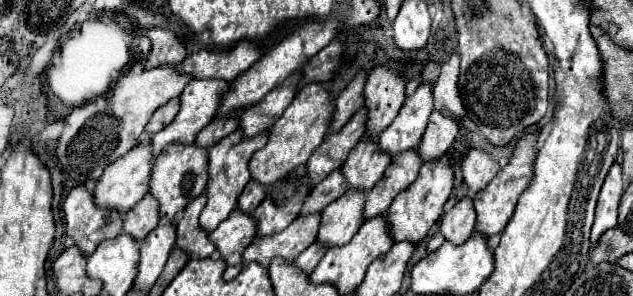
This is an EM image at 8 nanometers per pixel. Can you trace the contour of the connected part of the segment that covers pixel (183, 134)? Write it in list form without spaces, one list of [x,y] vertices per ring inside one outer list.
[[[191,80],[191,82],[185,86],[185,90],[183,90],[183,94],[181,94],[181,98],[179,98],[179,100],[181,100],[181,110],[179,110],[179,114],[175,116],[175,120],[173,120],[169,126],[165,126],[163,130],[159,130],[157,134],[153,134],[153,136],[149,138],[153,158],[159,156],[159,154],[163,152],[163,148],[169,146],[169,144],[175,144],[175,142],[177,142],[177,144],[193,144],[197,132],[199,132],[201,128],[205,128],[205,126],[213,120],[213,112],[217,110],[219,96],[221,96],[221,92],[225,92],[225,84],[227,84],[227,82],[223,82],[223,80]]]

